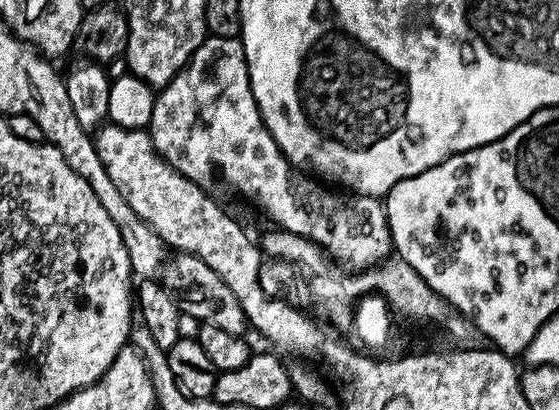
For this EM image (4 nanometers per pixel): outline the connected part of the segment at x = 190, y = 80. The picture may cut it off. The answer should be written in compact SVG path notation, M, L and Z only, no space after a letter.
M211 34L205 36L198 50L188 59L188 65L168 85L159 89L146 131L152 137L154 150L158 150L160 157L171 168L190 178L190 182L208 190L215 180L222 180L226 187L233 188L238 195L257 204L273 220L271 223L277 229L312 240L345 269L375 268L393 255L388 215L377 197L337 190L313 178L307 171L293 168L291 162L284 157L254 102L246 54L239 39Z

